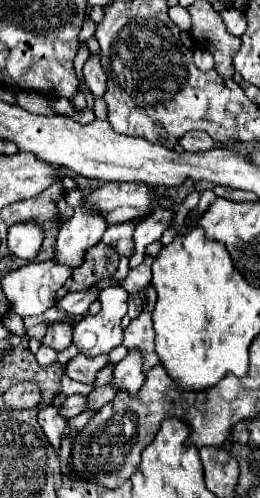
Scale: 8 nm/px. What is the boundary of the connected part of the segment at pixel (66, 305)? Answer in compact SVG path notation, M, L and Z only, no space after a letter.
M101 280L99 284L87 288L87 290L81 290L81 292L67 292L67 296L59 298L57 300L57 308L63 310L65 314L71 314L71 316L79 316L79 314L87 314L89 310L89 304L95 302L99 298L99 292L107 286L111 286L113 280Z

